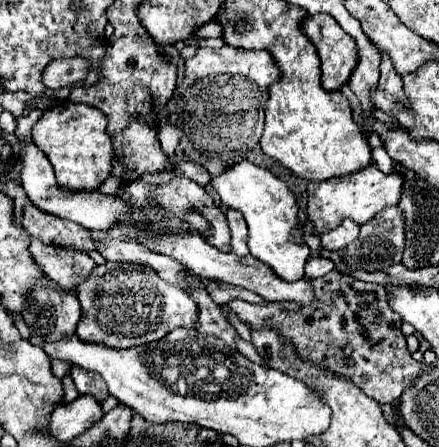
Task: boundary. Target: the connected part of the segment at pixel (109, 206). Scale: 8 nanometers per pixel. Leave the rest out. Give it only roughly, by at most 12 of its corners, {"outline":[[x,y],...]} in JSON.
{"outline":[[18,139],[30,201],[86,229],[108,229],[128,207],[100,191],[64,191],[34,141]]}

